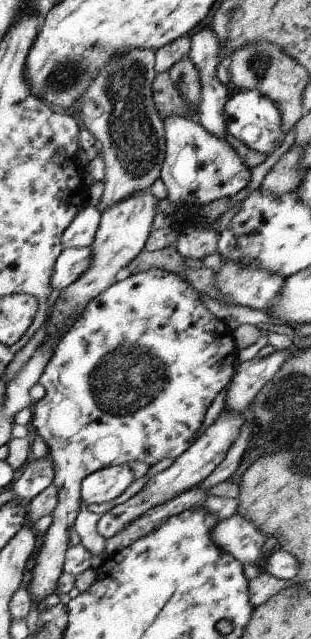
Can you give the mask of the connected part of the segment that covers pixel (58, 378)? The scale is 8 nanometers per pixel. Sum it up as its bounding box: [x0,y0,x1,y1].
[27,269,238,601]

